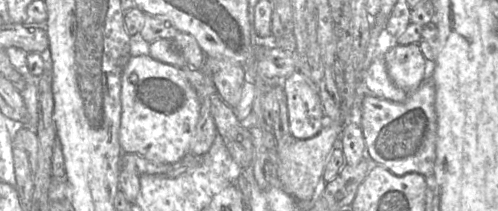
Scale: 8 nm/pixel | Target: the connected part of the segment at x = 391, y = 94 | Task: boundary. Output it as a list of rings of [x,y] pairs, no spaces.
[[[373,57],[366,72],[366,88],[368,94],[398,103],[405,102],[409,95],[390,79],[384,57]]]

